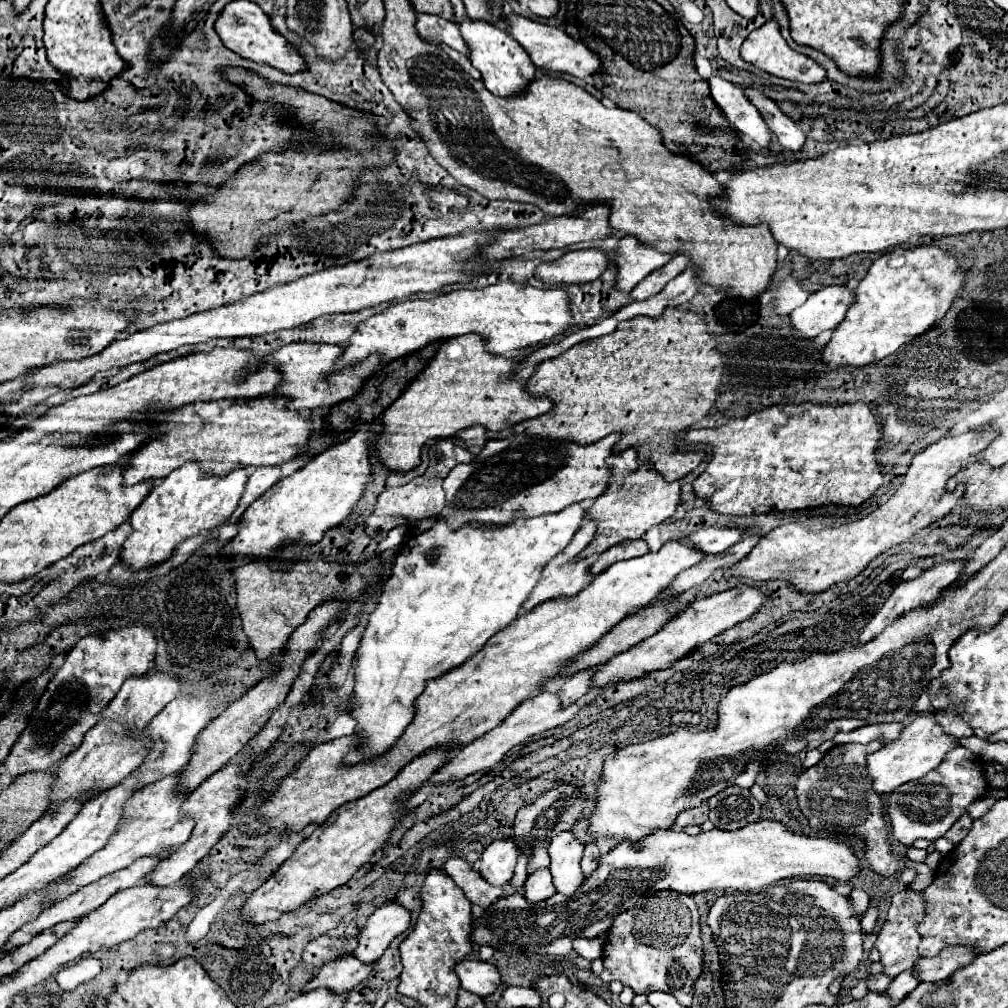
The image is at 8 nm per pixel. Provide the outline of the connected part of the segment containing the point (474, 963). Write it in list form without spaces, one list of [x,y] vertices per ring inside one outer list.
[[[463,960],[455,966],[455,972],[461,980],[461,986],[467,992],[473,992],[481,998],[493,994],[499,984],[501,984],[501,976],[499,970],[491,964],[491,962],[483,962],[483,960]]]

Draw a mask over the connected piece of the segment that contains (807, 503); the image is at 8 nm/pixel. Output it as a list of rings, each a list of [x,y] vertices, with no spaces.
[[[861,402],[845,406],[771,406],[763,412],[753,412],[747,418],[731,420],[721,428],[689,430],[683,436],[687,444],[707,444],[711,448],[707,468],[693,482],[695,496],[707,500],[713,512],[729,516],[795,512],[829,504],[857,508],[885,482],[885,476],[875,462],[879,438],[881,428],[877,426],[871,410]]]

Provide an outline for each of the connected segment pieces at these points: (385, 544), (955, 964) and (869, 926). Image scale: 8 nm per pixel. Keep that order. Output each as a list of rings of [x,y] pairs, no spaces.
[[[395,528],[395,530],[391,530],[391,532],[387,534],[387,538],[377,544],[375,554],[381,554],[381,552],[391,550],[391,548],[397,548],[399,544],[405,542],[405,538],[407,538],[407,528]]]
[[[943,948],[943,952],[935,958],[919,958],[913,966],[913,972],[921,982],[937,982],[945,980],[949,974],[969,964],[973,958],[975,952],[967,952],[967,948]]]
[[[871,904],[869,910],[867,910],[867,914],[865,914],[863,920],[861,920],[861,926],[863,926],[863,932],[865,932],[865,934],[871,934],[871,932],[873,932],[873,928],[875,928],[875,924],[877,924],[877,916],[879,916],[879,912],[877,912],[875,904]]]

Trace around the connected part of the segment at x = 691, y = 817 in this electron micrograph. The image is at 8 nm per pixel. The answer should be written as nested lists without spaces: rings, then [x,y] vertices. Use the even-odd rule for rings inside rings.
[[[701,804],[699,808],[691,808],[687,812],[681,812],[679,814],[679,820],[675,822],[677,826],[681,828],[687,828],[687,826],[701,826],[705,820],[707,820],[707,814],[709,814],[709,806],[707,804]]]

